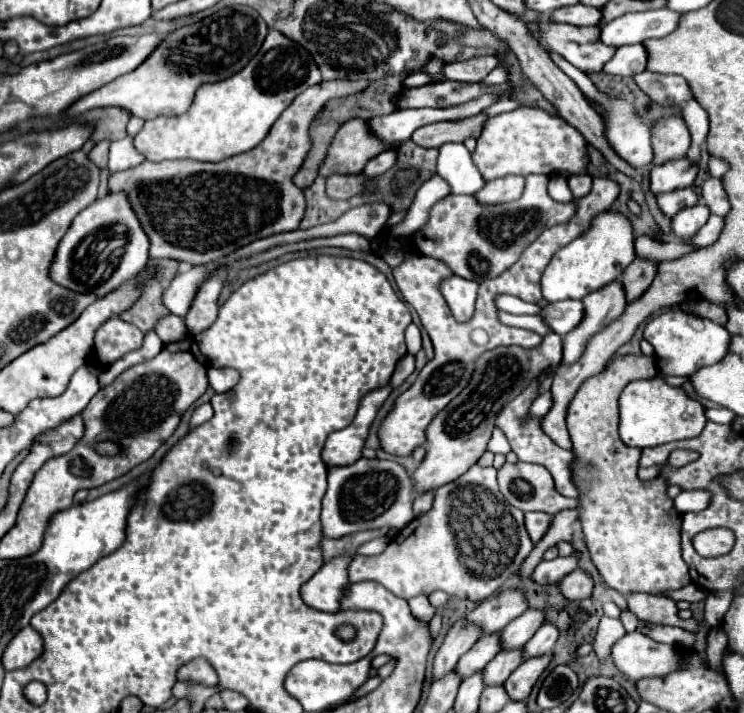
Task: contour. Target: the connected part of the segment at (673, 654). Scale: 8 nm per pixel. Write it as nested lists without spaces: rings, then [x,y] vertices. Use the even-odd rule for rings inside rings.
[[[635,630],[613,644],[611,660],[627,678],[641,680],[673,672],[679,666],[679,652],[673,646],[659,644]]]

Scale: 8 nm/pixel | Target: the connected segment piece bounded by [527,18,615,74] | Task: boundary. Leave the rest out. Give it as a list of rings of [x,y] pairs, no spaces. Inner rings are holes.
[[[545,18],[541,22],[527,22],[527,28],[531,32],[531,36],[541,44],[541,48],[545,48],[547,54],[557,52],[561,58],[565,58],[567,62],[571,62],[575,68],[579,68],[581,72],[589,74],[589,72],[601,72],[605,62],[613,56],[615,48],[605,46],[599,40],[599,28],[579,28],[579,26],[571,26],[571,24],[555,24],[555,22],[547,22]]]

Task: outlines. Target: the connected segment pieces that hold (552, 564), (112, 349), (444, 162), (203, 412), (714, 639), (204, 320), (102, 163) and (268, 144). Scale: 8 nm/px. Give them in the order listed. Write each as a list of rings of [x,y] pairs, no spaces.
[[[575,554],[561,558],[557,556],[555,560],[541,560],[533,572],[533,582],[537,584],[555,584],[559,582],[563,576],[567,576],[569,572],[573,572],[577,568],[577,558]]]
[[[113,316],[105,320],[101,328],[95,332],[93,360],[101,366],[111,366],[123,354],[139,348],[141,342],[143,342],[143,332],[137,326]]]
[[[449,142],[439,148],[437,174],[449,182],[451,194],[475,194],[485,184],[479,170],[471,162],[471,152],[465,148],[463,142]]]
[[[201,404],[199,408],[195,408],[195,412],[193,412],[193,416],[191,416],[191,426],[195,428],[195,426],[207,422],[211,416],[213,416],[213,408],[211,408],[211,404]]]
[[[713,628],[707,637],[706,658],[708,667],[722,670],[722,654],[727,646],[727,635],[722,628]]]
[[[221,268],[213,272],[209,280],[203,282],[203,286],[197,292],[197,298],[193,300],[193,308],[185,316],[185,324],[191,334],[199,334],[205,328],[209,328],[217,318],[217,298],[225,282],[227,268]]]
[[[101,140],[95,144],[95,148],[89,152],[89,160],[97,164],[101,170],[107,168],[107,150],[109,150],[109,140]]]
[[[365,80],[319,82],[293,100],[257,148],[215,164],[197,160],[169,160],[155,164],[145,160],[135,168],[109,174],[109,190],[125,192],[149,236],[151,258],[175,258],[199,266],[221,260],[221,256],[259,238],[297,230],[305,214],[305,194],[291,182],[291,178],[311,148],[309,124],[327,100],[349,96],[365,88]]]

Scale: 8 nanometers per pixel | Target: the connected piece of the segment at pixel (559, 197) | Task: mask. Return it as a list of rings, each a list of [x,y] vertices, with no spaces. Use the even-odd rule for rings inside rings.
[[[555,175],[551,178],[548,184],[549,195],[558,202],[569,202],[573,200],[567,180],[563,179],[560,175]]]

